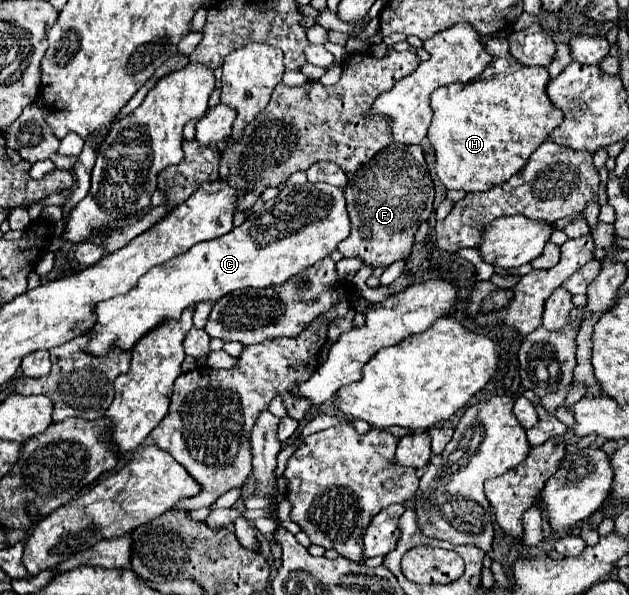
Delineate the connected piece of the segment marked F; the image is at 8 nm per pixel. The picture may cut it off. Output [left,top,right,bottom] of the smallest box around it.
[337,143,433,269]

